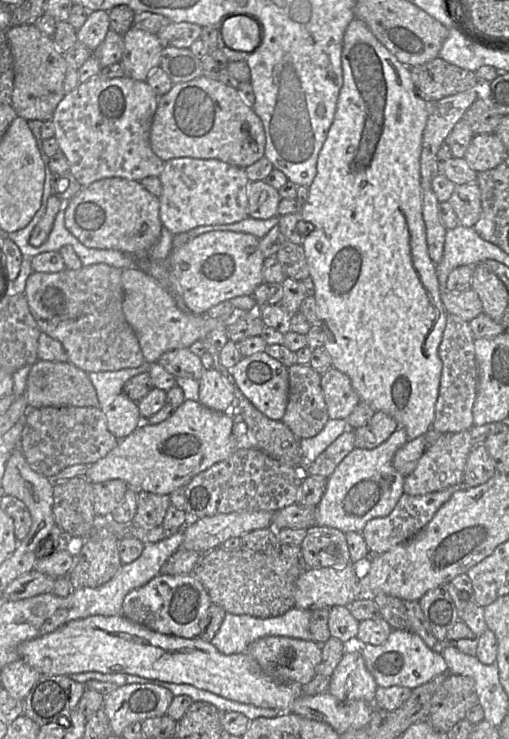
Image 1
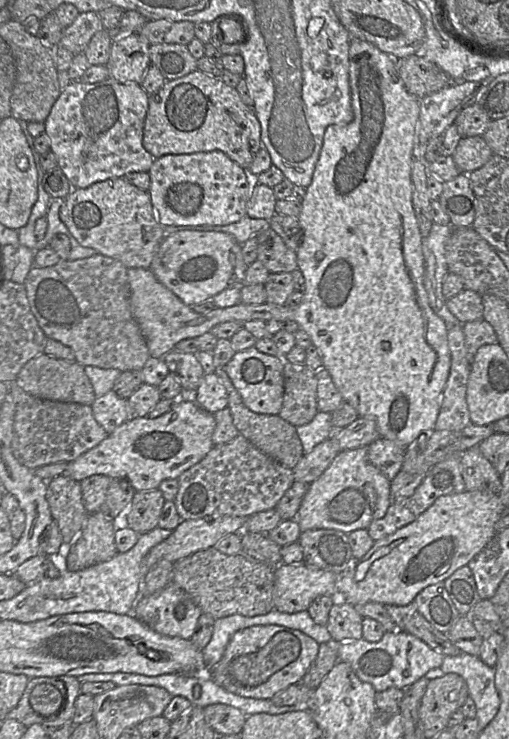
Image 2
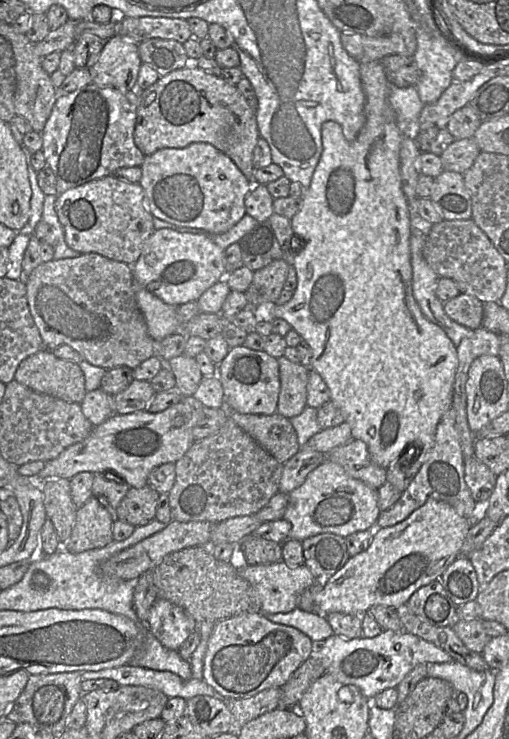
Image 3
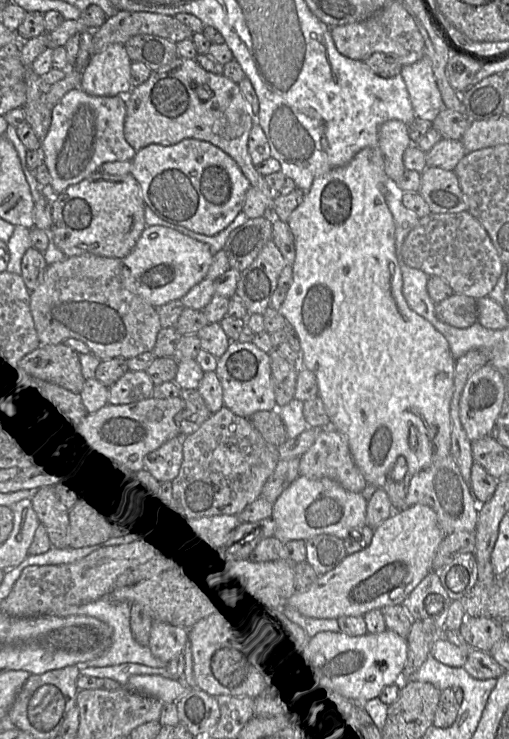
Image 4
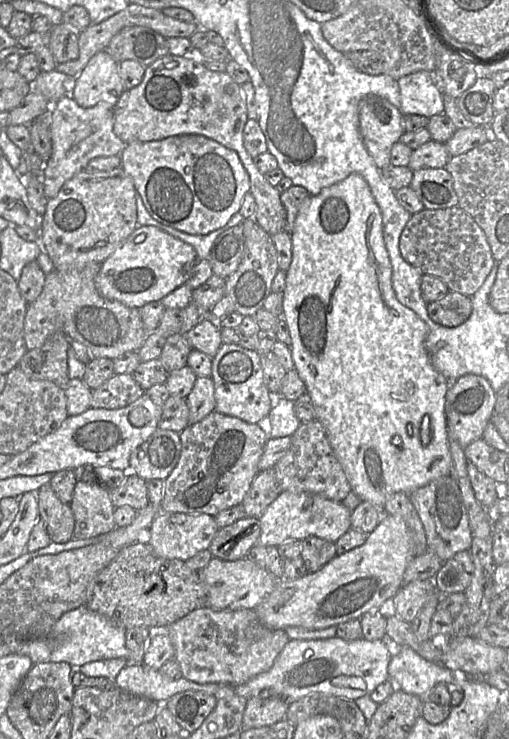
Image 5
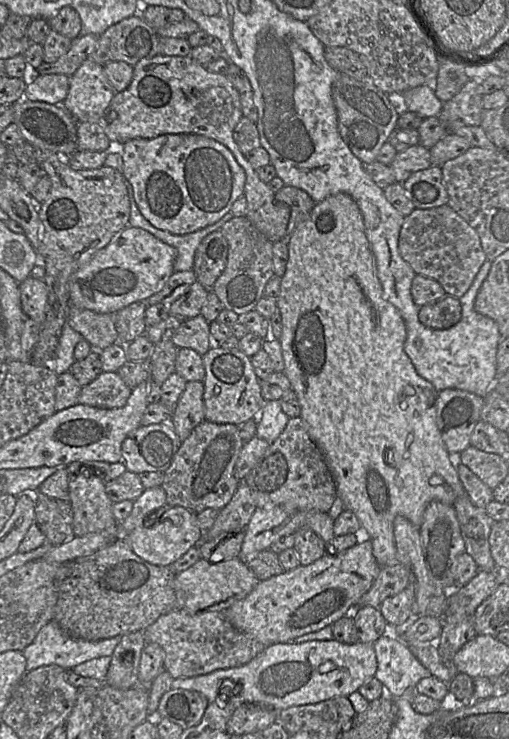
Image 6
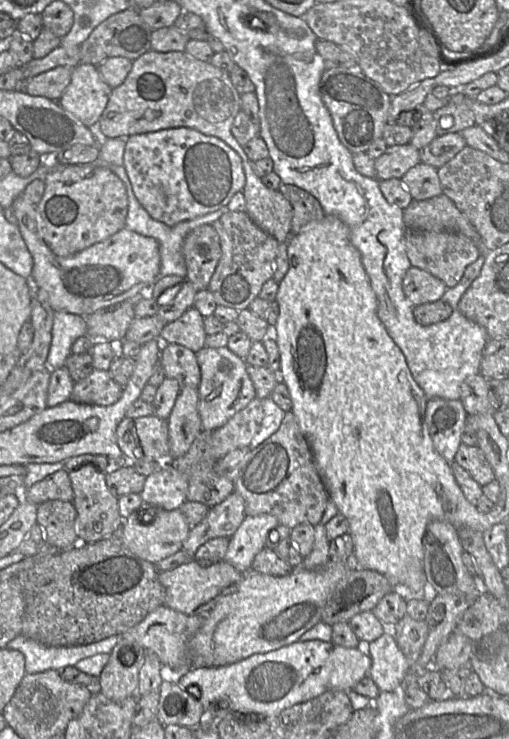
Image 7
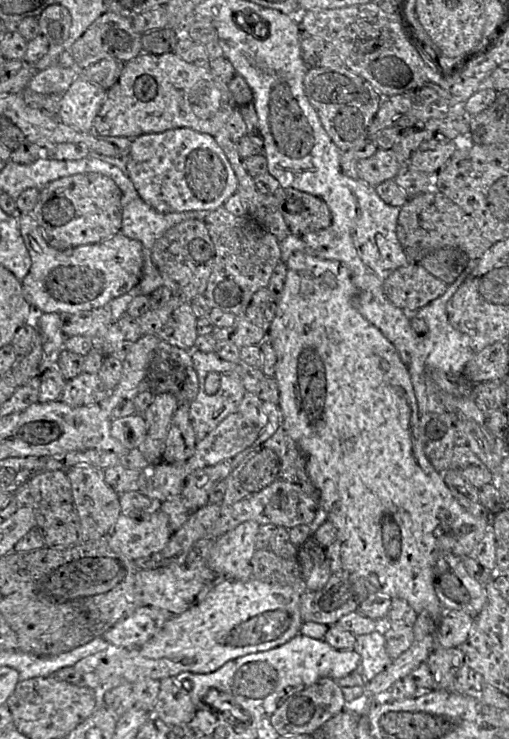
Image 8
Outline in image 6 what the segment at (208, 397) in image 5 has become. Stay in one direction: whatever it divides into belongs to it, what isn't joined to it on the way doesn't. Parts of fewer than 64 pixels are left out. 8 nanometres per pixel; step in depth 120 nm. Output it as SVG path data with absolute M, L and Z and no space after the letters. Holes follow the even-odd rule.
M188 381L184 392L173 408L172 425L181 442L205 420L203 394L204 383L202 381Z

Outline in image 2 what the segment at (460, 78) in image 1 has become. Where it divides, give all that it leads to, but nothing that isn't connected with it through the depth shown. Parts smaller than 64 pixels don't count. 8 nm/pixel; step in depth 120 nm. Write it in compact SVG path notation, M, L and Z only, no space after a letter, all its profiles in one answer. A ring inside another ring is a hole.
M422 55L395 59L395 64L406 90L417 99L456 84L437 64Z

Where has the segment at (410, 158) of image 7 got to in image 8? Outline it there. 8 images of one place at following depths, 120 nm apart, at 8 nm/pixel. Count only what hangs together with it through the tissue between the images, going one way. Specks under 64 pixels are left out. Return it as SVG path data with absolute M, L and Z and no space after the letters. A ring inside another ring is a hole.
M378 149L371 157L360 159L357 169L360 180L376 187L388 179L394 179L402 166L393 149Z

